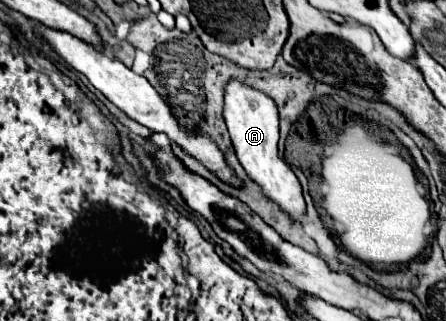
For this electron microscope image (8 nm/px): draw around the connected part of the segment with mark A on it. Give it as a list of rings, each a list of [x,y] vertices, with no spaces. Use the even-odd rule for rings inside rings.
[[[238,81],[226,85],[224,95],[224,119],[236,149],[238,161],[246,169],[248,177],[258,183],[262,193],[276,203],[292,221],[300,223],[306,215],[306,201],[302,195],[302,185],[290,165],[278,155],[278,109],[270,97],[260,91],[254,91]]]

